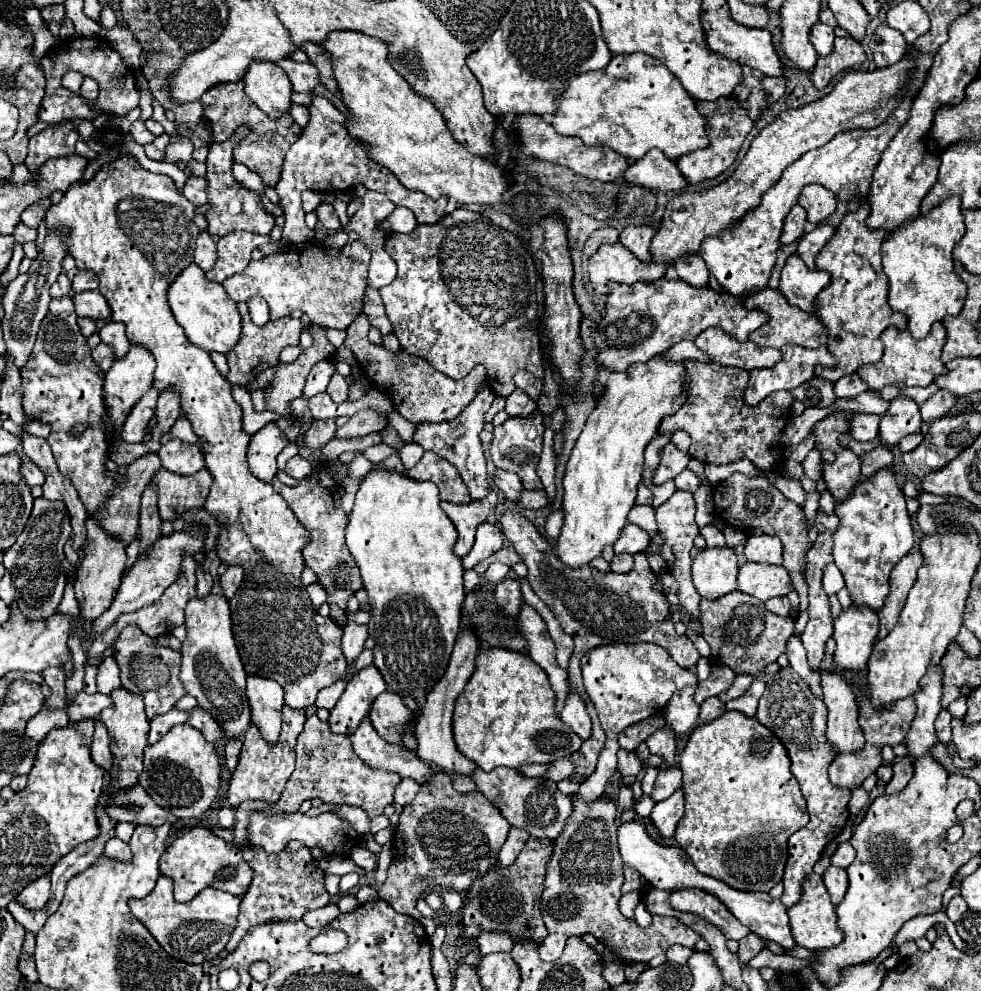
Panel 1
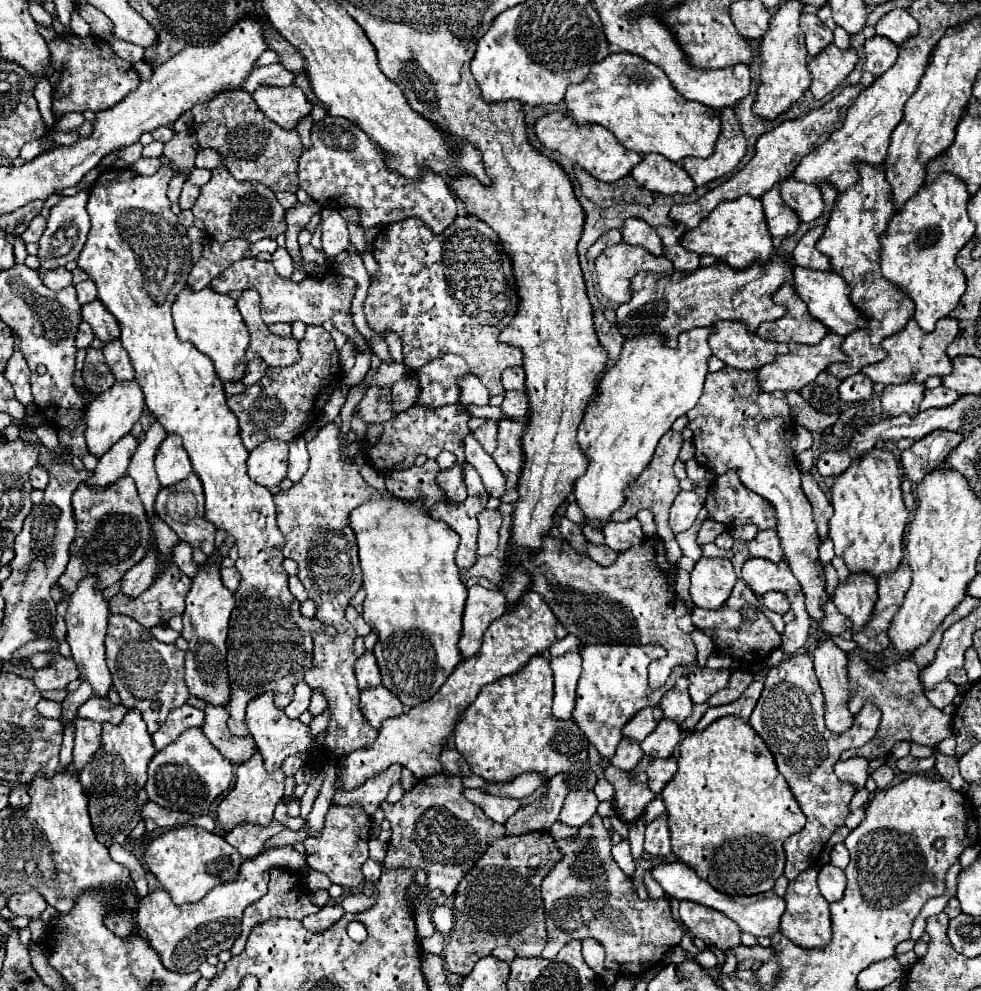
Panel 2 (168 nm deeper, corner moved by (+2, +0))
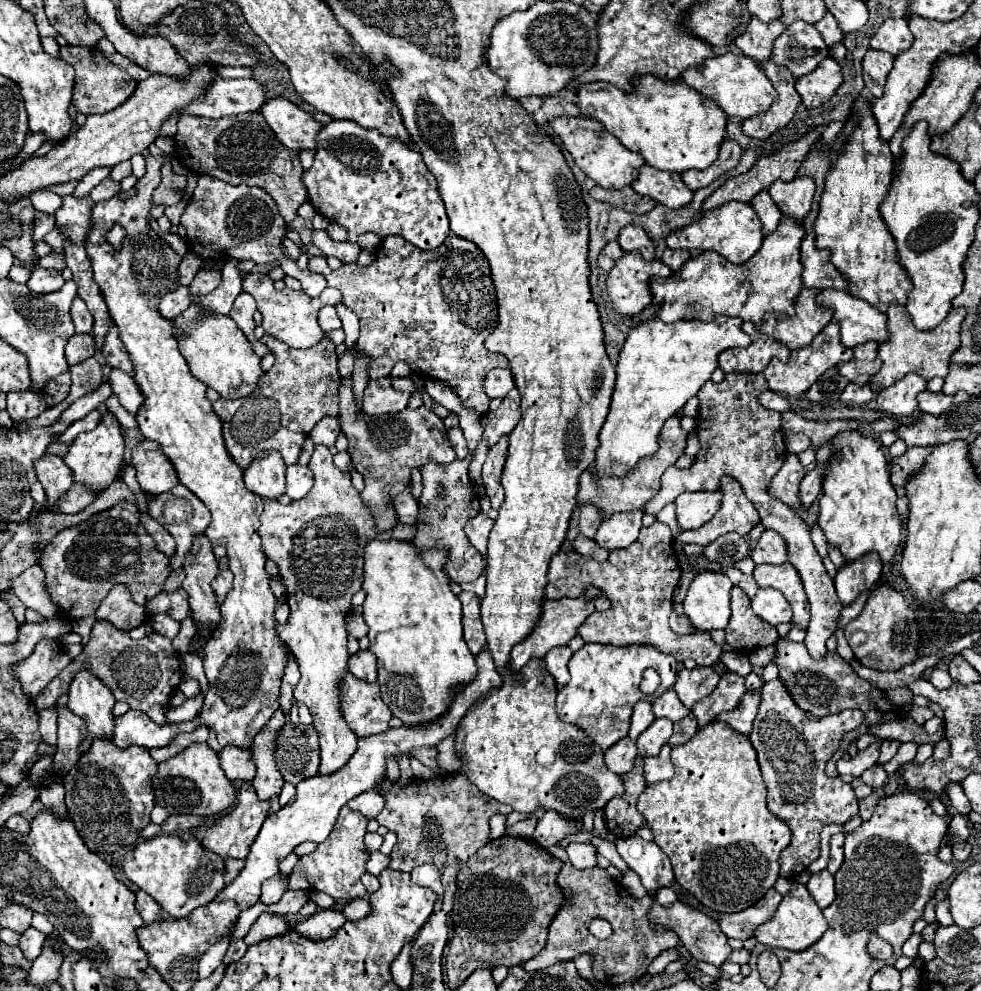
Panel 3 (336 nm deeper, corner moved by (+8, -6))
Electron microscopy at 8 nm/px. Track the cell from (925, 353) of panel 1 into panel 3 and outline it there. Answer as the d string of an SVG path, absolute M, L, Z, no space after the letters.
M890 304L886 314L888 314L890 338L884 344L880 344L880 348L878 348L878 356L882 358L882 368L872 378L870 386L872 388L878 388L878 386L886 388L886 386L894 384L896 380L904 378L908 372L916 372L926 380L930 380L934 376L946 378L950 354L954 350L958 350L958 346L960 346L960 324L964 320L964 312L960 308L952 308L950 314L934 330L928 330L928 332L916 330L908 310L902 304Z

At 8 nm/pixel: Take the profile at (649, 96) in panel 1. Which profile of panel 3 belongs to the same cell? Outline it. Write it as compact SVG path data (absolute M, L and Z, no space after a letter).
M646 74L634 80L634 92L594 82L580 86L576 96L584 116L602 122L626 148L642 154L658 170L680 174L686 170L704 170L718 158L720 144L726 138L726 112L684 82L658 82L658 78Z

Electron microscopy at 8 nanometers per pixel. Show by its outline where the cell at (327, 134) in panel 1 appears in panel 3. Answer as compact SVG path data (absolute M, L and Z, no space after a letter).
M332 120L318 134L318 152L314 164L302 176L310 204L330 222L348 230L348 242L356 242L360 234L374 232L380 238L402 236L422 250L434 250L450 236L448 216L438 192L434 174L426 168L422 154L396 138L384 138L378 130L364 130L354 120Z

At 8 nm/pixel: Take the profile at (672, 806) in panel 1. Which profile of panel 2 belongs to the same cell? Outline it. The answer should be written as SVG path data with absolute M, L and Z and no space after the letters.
M666 812L646 824L646 842L644 850L652 856L668 856L670 854L670 832L666 822Z

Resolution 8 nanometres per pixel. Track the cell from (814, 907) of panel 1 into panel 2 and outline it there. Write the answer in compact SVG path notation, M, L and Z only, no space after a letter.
M816 866L800 872L800 876L790 882L790 886L786 890L786 896L784 896L786 912L784 912L782 922L780 922L780 932L786 938L790 938L794 944L804 946L804 948L824 948L832 940L830 910L828 910L828 902L824 900L824 896L818 890L816 876L818 876Z

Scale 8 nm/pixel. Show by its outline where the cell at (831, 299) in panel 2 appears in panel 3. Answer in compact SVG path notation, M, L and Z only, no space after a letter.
M822 290L816 300L818 304L830 306L834 310L834 322L840 324L842 344L846 348L854 348L868 340L878 344L888 340L886 314L874 310L874 306L868 302L862 302L842 290Z

